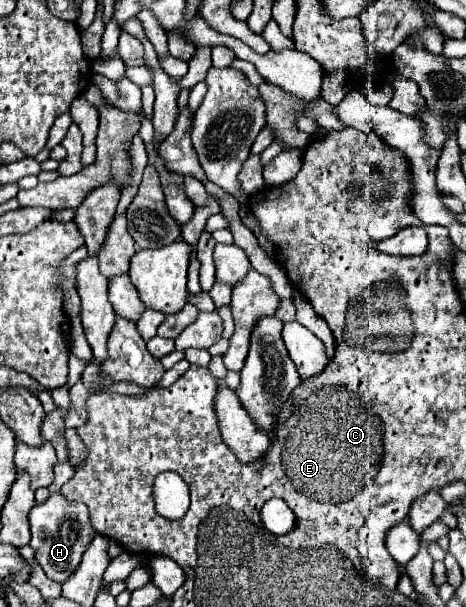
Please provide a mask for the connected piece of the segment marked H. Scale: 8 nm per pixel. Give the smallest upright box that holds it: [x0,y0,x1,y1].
[30,493,96,583]

